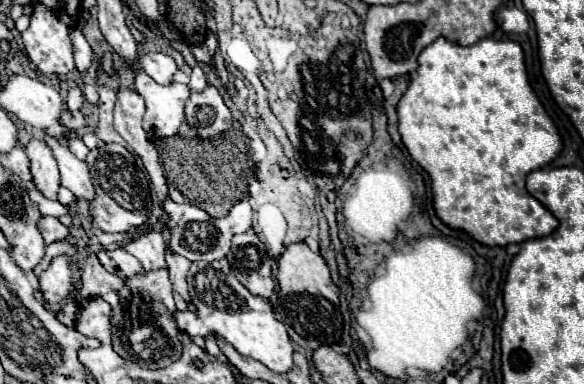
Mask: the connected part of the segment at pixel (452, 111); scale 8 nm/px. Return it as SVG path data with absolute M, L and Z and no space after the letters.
M438 38L434 40L428 48L424 48L424 52L418 58L418 70L416 76L410 80L410 86L406 90L406 94L402 96L400 104L398 104L398 128L402 134L402 142L408 148L410 156L430 174L432 178L432 194L434 194L434 208L438 218L448 224L450 228L460 228L464 232L468 232L472 238L476 238L478 242L486 244L486 246L506 246L512 242L524 242L530 238L542 238L552 234L558 228L558 218L546 208L542 206L542 202L538 202L534 196L528 194L526 190L526 176L538 168L544 168L546 164L550 164L562 150L562 138L560 132L554 124L554 120L548 116L548 112L544 110L540 98L536 96L536 92L530 86L528 80L528 72L526 72L526 62L524 62L524 50L518 42L514 40L494 40L494 38L484 38L472 46L462 46L458 42L450 42L446 38Z

